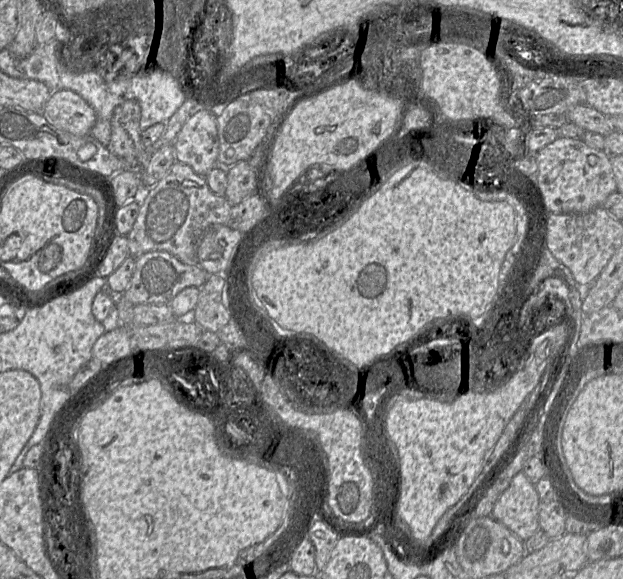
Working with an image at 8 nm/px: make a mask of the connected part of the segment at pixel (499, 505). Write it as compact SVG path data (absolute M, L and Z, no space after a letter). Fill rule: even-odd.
M523 470L518 472L494 504L492 516L526 541L539 526L540 497Z

